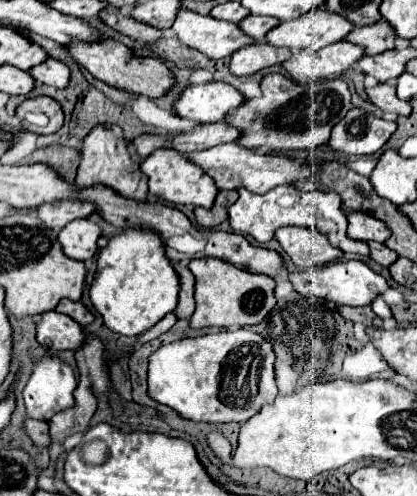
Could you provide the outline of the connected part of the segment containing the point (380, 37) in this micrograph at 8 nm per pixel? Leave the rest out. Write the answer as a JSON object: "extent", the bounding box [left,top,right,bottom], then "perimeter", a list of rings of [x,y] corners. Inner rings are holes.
{"extent":[347,21,395,55],"perimeter":[[[377,21],[375,25],[365,25],[365,27],[353,27],[351,33],[347,35],[347,41],[361,45],[365,49],[365,55],[377,55],[387,49],[393,49],[395,41],[395,31],[387,21]]]}

